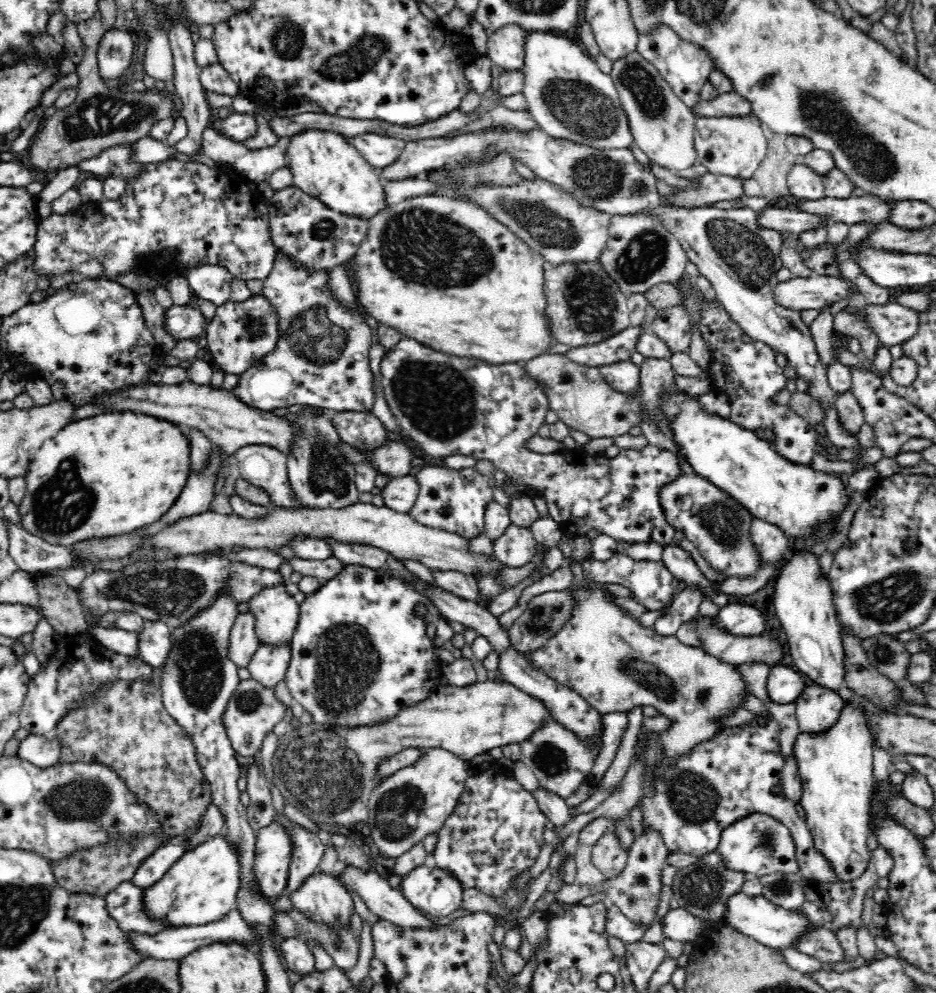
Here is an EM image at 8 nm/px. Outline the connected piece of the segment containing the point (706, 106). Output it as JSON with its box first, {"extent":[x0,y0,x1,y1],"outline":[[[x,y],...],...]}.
{"extent":[695,90,754,118],"outline":[[[733,90],[718,95],[714,100],[700,100],[695,110],[696,118],[754,116],[750,101]]]}

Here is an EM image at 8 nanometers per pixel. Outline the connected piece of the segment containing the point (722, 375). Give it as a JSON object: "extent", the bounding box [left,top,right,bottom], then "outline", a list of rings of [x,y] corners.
{"extent":[699,299,818,464],"outline":[[[704,299],[699,324],[702,337],[712,354],[712,382],[731,402],[728,419],[752,431],[761,426],[772,429],[776,433],[776,444],[773,448],[776,448],[783,458],[795,464],[811,464],[817,455],[818,444],[816,437],[818,434],[814,431],[814,427],[786,405],[769,404],[769,398],[772,398],[777,390],[783,389],[787,380],[783,368],[778,367],[774,361],[775,352],[769,346],[746,336],[737,324],[730,320],[728,313],[719,303],[710,305]]]}

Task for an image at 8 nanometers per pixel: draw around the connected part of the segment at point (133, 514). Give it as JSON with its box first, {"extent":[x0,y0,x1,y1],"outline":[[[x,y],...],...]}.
{"extent":[17,412,191,548],"outline":[[[115,412],[72,421],[54,438],[45,440],[34,453],[28,472],[23,476],[26,481],[24,498],[17,505],[22,530],[52,546],[70,548],[84,540],[135,532],[160,520],[170,504],[178,500],[191,470],[185,429],[178,424],[172,426],[166,419],[146,414]]]}

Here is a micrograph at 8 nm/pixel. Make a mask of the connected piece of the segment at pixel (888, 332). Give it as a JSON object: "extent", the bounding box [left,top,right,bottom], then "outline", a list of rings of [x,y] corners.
{"extent":[846,303,920,346],"outline":[[[888,303],[884,306],[866,306],[856,308],[846,306],[848,309],[862,309],[878,335],[879,342],[886,346],[908,342],[920,328],[920,312],[910,309],[899,303]]]}

